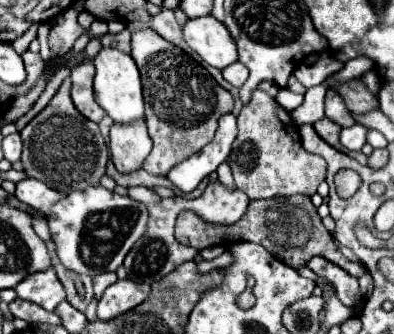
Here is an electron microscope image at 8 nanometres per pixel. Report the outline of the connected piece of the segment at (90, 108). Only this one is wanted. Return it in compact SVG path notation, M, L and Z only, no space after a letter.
M91 39L83 51L83 59L75 61L75 67L71 69L71 81L73 81L71 99L77 107L77 111L93 123L99 123L105 115L105 111L93 99L93 77L95 77L93 57L101 51L101 47L103 45L99 39Z

